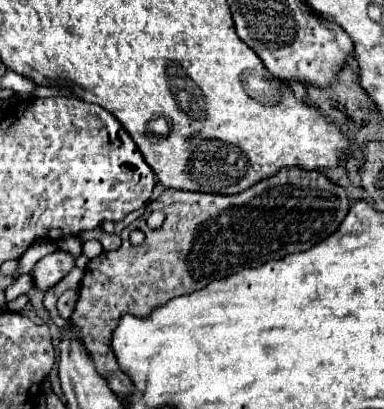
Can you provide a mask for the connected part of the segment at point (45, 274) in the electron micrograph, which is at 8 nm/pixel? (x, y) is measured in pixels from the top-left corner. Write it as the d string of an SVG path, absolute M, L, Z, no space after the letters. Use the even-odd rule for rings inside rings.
M56 249L54 253L42 257L32 269L34 285L42 291L52 289L58 281L62 281L76 267L76 257L68 251Z

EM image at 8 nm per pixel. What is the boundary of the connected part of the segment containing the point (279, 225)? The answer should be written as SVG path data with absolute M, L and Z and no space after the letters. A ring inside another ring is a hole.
M284 167L276 175L254 183L250 189L236 193L236 195L216 195L216 193L192 193L192 191L178 191L178 189L166 189L158 199L154 199L148 207L148 211L128 225L122 231L122 245L116 251L102 253L100 257L90 259L82 285L80 285L80 299L76 303L76 309L70 317L72 325L82 331L84 343L90 349L96 371L102 377L110 377L112 373L120 371L120 363L112 351L112 333L118 327L118 321L122 315L134 315L140 319L146 319L156 307L168 303L172 297L194 293L202 287L206 287L210 281L226 279L234 275L240 269L246 267L260 267L266 261L282 259L296 251L308 251L310 247L318 245L326 237L330 237L344 217L348 215L350 199L346 195L346 189L332 183L322 175L320 171L306 171L302 167ZM152 211L162 211L166 215L162 227L150 229L146 219ZM132 229L146 231L146 241L140 247L130 245L128 233Z

